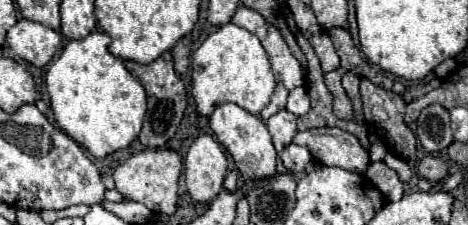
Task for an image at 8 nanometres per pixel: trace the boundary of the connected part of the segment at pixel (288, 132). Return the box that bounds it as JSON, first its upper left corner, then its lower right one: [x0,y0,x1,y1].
[266,110,298,152]

